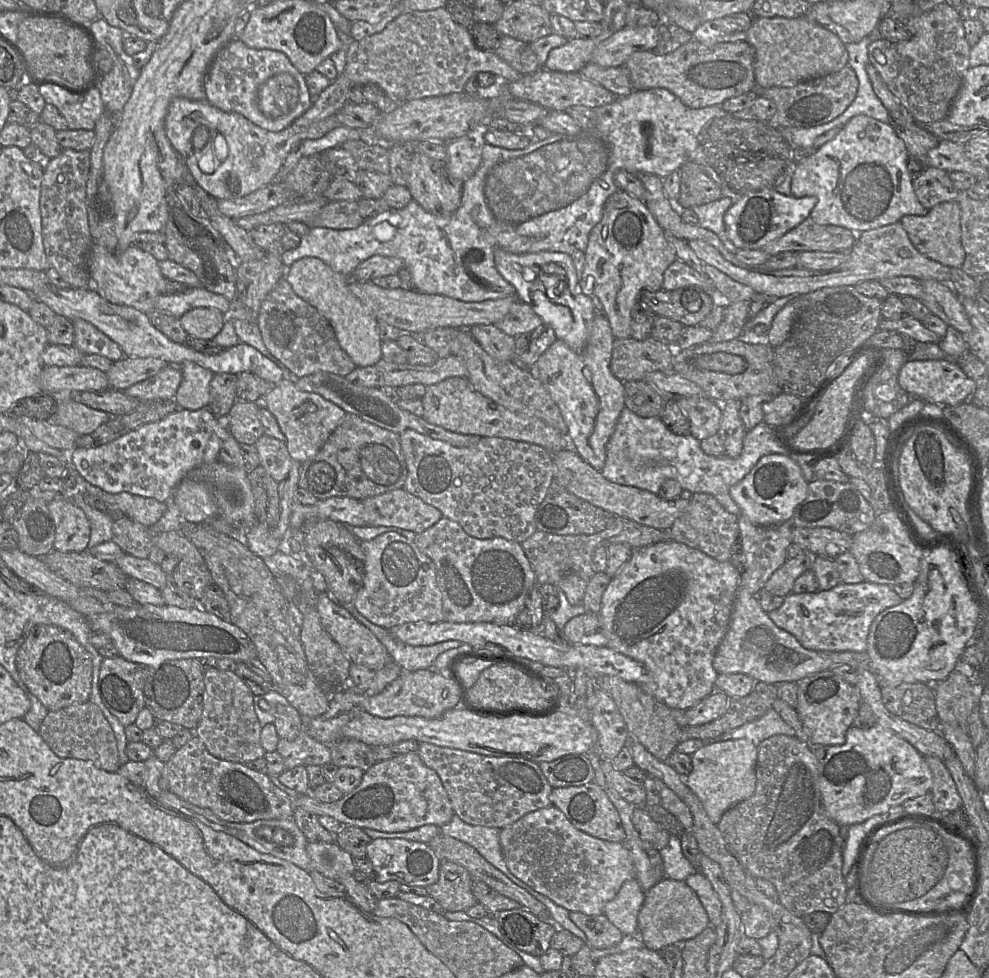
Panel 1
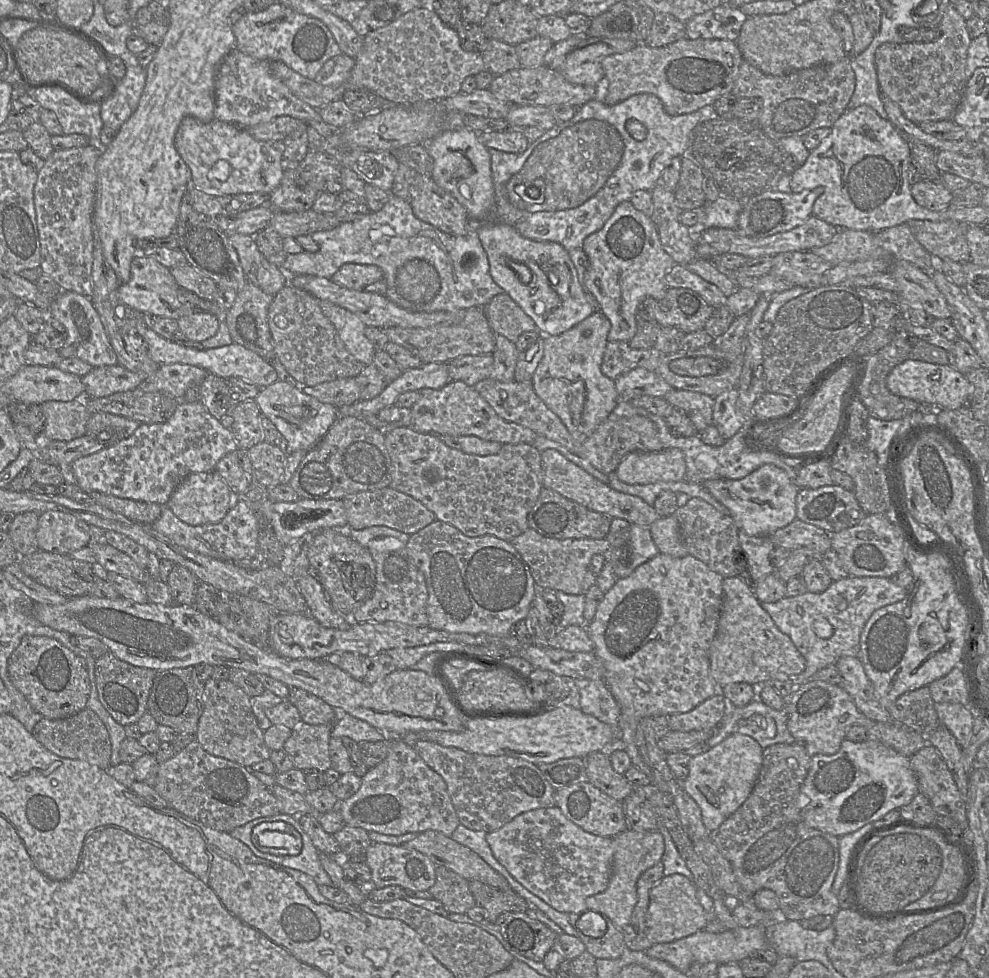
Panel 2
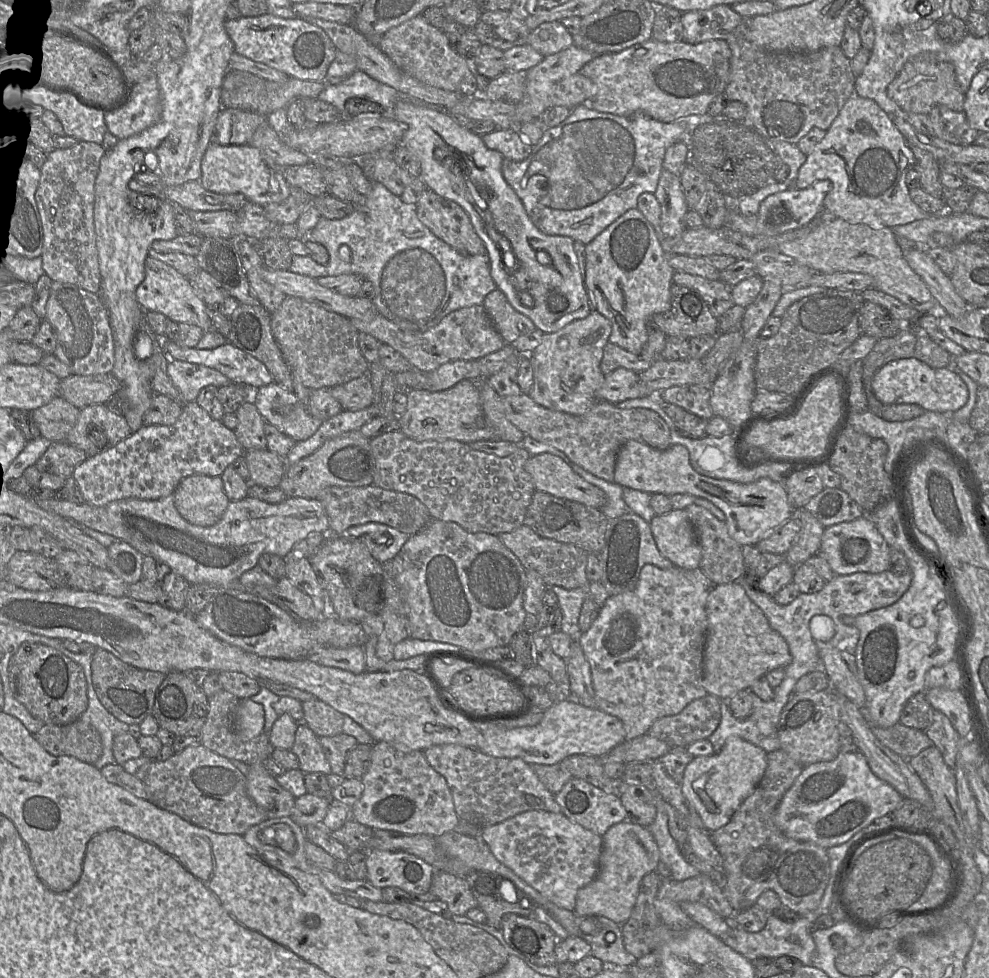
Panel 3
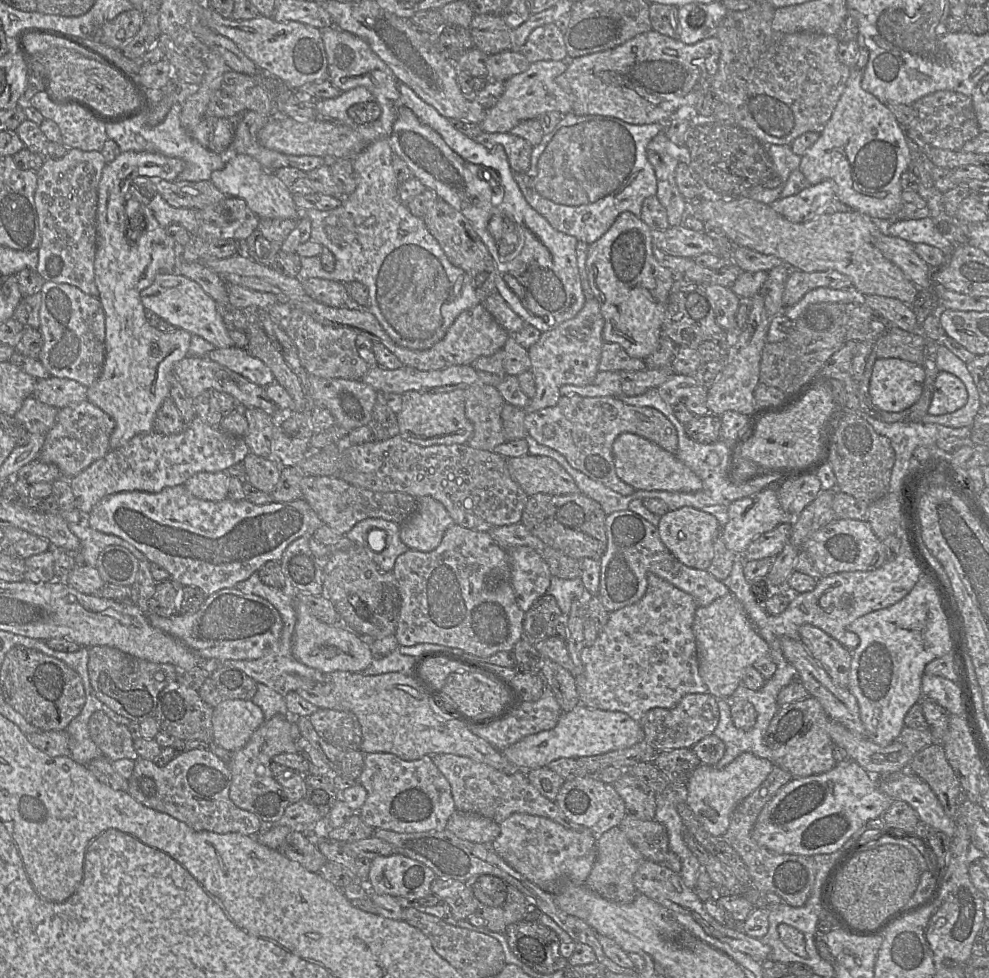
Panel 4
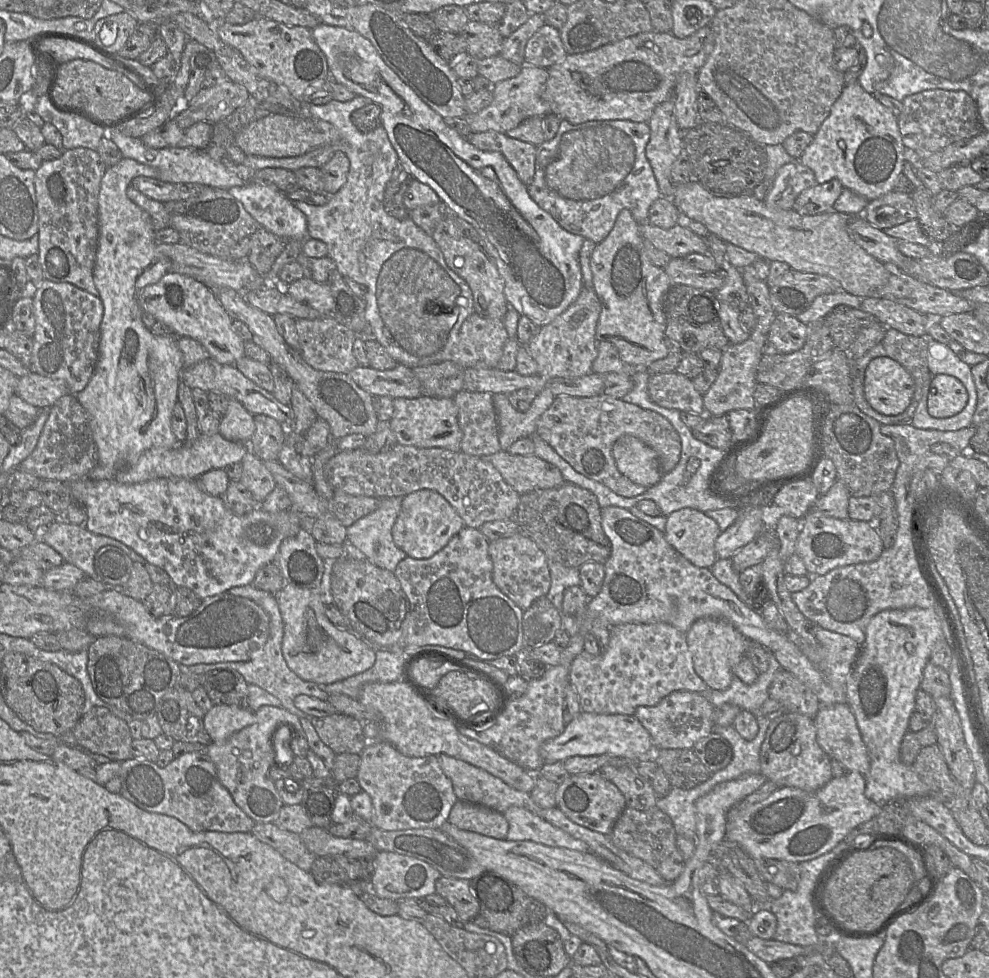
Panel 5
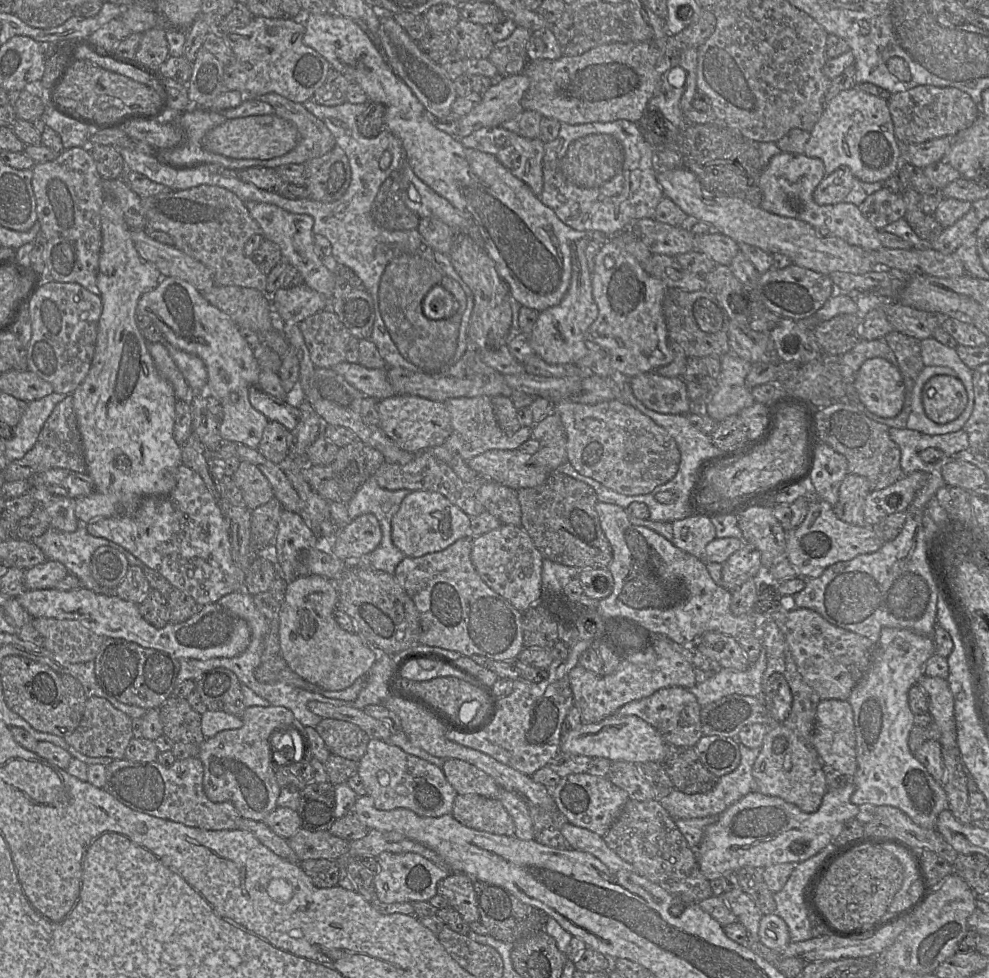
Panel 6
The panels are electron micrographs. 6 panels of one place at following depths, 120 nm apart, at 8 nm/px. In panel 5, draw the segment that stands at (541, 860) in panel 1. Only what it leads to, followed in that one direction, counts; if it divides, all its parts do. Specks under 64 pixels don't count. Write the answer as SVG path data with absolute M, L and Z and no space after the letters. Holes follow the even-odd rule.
M510 806L503 814L509 823L506 840L529 840L579 852L591 851L588 844L584 841L574 838L569 833L525 808Z

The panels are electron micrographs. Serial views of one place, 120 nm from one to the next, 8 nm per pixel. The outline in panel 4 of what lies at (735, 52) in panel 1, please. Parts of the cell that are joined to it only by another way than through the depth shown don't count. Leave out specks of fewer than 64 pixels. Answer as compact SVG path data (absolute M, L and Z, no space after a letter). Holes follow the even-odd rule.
M651 29L612 49L567 59L567 70L557 77L556 82L569 96L571 113L576 115L610 116L633 125L667 124L680 107L696 107L703 95L710 91L720 53L721 43L716 36L688 45Z

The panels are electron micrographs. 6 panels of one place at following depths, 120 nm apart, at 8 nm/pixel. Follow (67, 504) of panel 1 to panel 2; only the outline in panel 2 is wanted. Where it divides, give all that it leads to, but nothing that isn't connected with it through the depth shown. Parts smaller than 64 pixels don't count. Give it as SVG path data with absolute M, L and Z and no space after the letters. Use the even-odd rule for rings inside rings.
M46 511L39 515L36 541L40 551L70 555L91 542L89 524L65 512Z

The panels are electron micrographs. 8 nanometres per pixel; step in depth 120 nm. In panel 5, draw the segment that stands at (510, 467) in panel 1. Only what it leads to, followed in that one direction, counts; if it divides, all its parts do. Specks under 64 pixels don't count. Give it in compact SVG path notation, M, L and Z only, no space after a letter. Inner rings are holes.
M396 444L384 453L372 454L361 448L338 451L325 466L325 475L333 490L354 496L377 498L405 497L417 490L429 489L442 495L457 511L465 526L479 529L485 522L511 519L519 504L520 494L502 477L494 465L484 457L451 451L444 448L418 448Z

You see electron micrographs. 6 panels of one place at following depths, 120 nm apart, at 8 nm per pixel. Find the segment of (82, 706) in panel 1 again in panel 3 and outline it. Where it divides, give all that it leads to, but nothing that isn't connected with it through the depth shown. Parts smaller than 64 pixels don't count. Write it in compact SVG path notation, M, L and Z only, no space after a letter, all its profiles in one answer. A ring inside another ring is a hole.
M81 719L63 725L44 724L33 735L47 752L55 756L74 756L94 764L102 754L100 733Z

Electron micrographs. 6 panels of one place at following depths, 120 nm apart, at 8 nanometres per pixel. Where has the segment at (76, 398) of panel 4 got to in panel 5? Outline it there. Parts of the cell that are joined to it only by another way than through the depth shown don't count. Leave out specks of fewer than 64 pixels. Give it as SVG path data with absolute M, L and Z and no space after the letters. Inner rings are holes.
M30 372L19 378L15 394L37 408L46 408L69 394L69 388L65 380Z

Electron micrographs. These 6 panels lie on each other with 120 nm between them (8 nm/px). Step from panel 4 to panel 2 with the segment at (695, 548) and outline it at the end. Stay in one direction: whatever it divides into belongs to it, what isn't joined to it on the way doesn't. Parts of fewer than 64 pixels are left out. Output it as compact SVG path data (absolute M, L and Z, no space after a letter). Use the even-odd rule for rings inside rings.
M661 517L650 525L652 539L660 553L682 558L689 554L682 539L677 518Z

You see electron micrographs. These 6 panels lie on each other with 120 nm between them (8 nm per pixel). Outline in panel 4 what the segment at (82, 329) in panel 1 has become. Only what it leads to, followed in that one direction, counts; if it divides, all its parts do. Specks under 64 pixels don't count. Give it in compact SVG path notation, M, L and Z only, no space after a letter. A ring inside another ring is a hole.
M43 282L39 330L43 347L39 360L52 377L72 379L89 388L100 377L106 356L105 313L98 297L65 283Z

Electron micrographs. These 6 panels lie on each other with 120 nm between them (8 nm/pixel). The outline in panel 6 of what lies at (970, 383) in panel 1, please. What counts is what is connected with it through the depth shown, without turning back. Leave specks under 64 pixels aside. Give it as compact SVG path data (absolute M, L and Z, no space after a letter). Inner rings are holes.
M884 358L866 360L854 378L860 401L873 414L893 418L903 409L905 385L898 367ZM935 375L922 390L922 404L928 418L937 424L956 420L965 410L968 394L956 376Z

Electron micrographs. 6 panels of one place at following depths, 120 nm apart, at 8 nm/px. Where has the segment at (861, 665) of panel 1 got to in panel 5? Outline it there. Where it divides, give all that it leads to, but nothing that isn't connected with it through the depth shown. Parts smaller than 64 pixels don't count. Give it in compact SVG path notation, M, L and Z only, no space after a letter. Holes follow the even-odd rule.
M700 618L686 634L688 648L692 654L697 675L713 690L726 690L733 679L734 668L740 663L748 649L748 640L731 623L724 619Z

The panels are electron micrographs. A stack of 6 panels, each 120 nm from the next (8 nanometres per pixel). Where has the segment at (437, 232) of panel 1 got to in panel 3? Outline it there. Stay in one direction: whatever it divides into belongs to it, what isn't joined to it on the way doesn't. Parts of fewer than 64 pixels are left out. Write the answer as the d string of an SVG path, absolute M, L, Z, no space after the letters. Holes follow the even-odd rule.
M582 104L572 109L561 124L544 130L544 135L532 146L531 154L525 160L517 162L504 158L502 174L542 233L567 236L587 245L625 212L636 208L642 193L654 194L666 150L682 140L688 143L686 122L663 123L642 113L622 117L598 112L588 104ZM372 182L372 188L365 203L361 206L356 206L351 214L342 219L326 219L321 217L316 226L310 230L307 236L302 238L310 238L311 240L322 244L329 253L329 261L327 264L322 265L317 263L310 255L293 255L292 264L288 270L314 279L325 276L337 276L340 274L356 274L361 276L364 280L370 281L373 285L374 297L372 302L377 312L393 321L402 329L426 331L427 329L437 325L445 316L455 310L472 305L482 305L486 295L497 288L490 275L489 259L486 254L471 256L463 255L453 249L447 243L436 237L423 223L421 223L416 214L415 204L406 204L402 202L400 197L394 195L379 182Z

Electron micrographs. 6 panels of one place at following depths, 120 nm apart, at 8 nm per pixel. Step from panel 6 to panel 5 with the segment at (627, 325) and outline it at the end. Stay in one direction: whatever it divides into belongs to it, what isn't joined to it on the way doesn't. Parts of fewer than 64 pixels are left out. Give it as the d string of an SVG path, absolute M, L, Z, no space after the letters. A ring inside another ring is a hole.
M628 209L621 210L608 236L593 250L591 271L592 288L601 301L596 341L611 342L618 349L622 360L635 368L644 368L654 361L665 358L668 354L664 344L666 318L663 312L663 299L671 282L664 269L653 265L648 259L639 226L640 224L635 221Z

